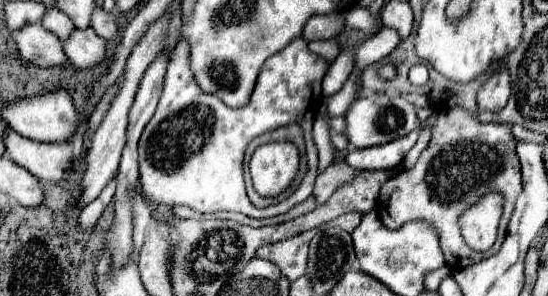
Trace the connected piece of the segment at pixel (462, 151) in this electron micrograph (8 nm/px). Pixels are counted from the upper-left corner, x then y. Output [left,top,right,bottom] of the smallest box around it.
[379,109,521,267]

